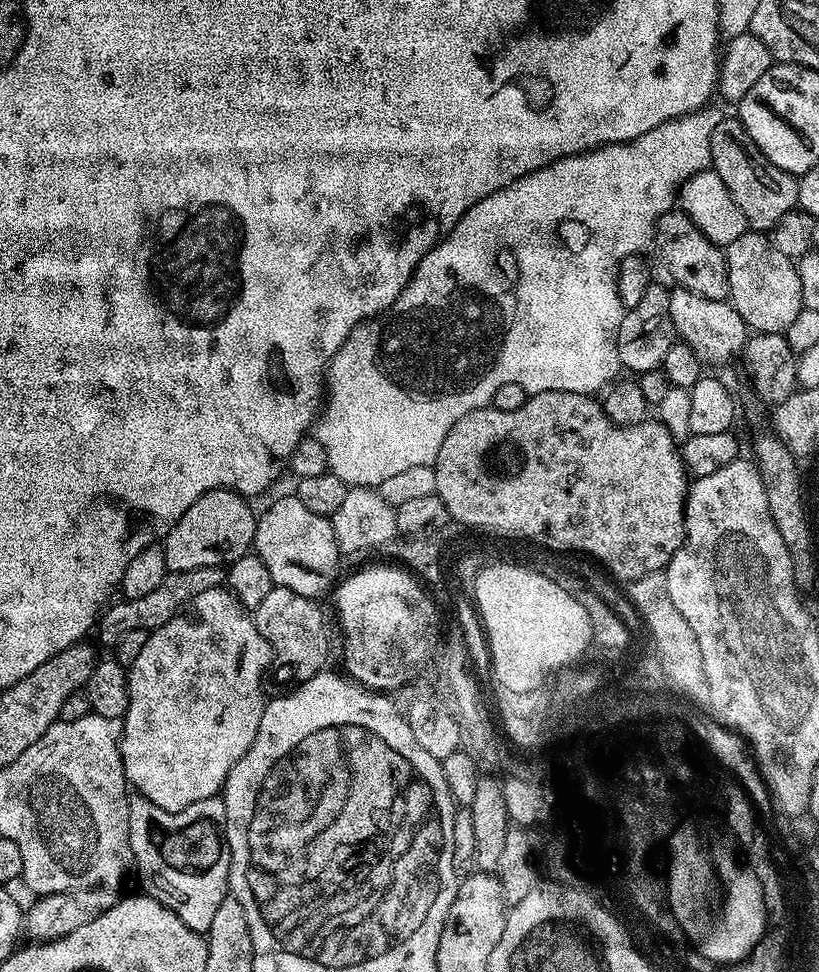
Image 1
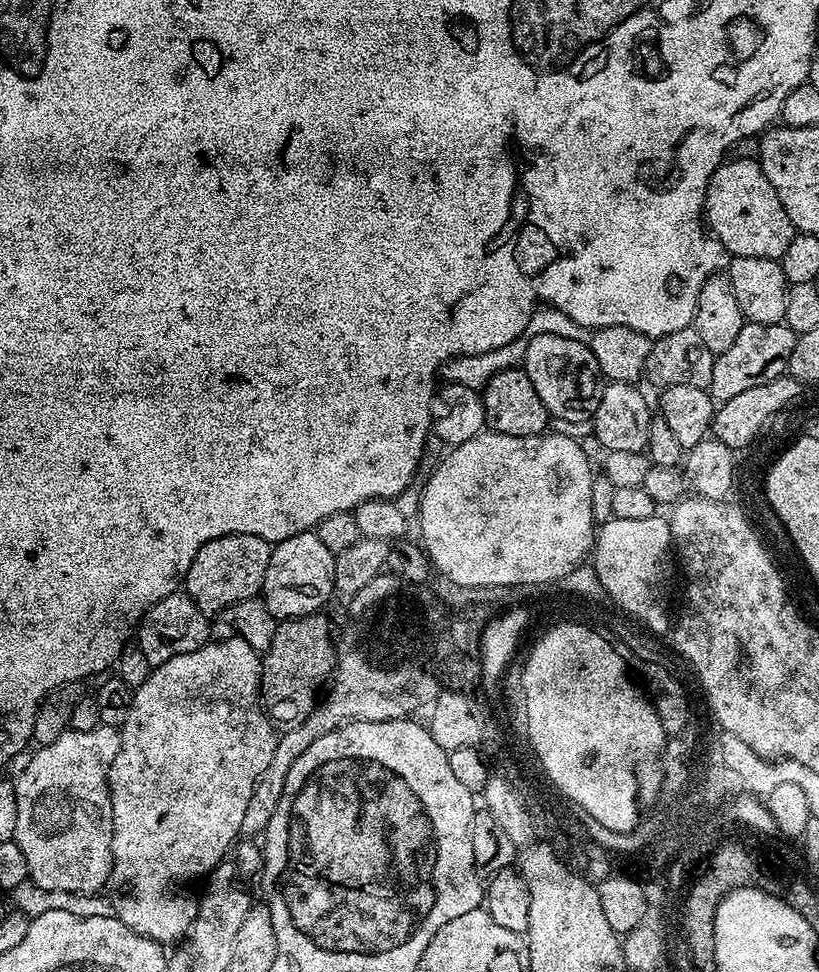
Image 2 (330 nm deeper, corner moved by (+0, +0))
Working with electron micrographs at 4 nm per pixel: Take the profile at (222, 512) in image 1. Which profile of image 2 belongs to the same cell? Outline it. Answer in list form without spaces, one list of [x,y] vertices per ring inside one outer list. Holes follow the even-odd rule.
[[[226,534],[222,538],[214,538],[203,544],[194,554],[194,562],[190,562],[190,570],[184,575],[183,591],[206,614],[215,614],[226,606],[250,600],[261,595],[266,578],[266,566],[270,566],[270,554],[273,545],[254,534]]]

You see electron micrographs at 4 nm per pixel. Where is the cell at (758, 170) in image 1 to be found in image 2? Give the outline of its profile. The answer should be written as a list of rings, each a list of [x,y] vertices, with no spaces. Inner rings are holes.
[[[756,158],[725,159],[708,180],[708,194],[704,197],[702,212],[711,235],[733,257],[780,260],[794,235],[790,218]]]

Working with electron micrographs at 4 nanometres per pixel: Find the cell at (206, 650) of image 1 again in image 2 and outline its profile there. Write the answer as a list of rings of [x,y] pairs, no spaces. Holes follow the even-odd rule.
[[[216,638],[190,654],[175,656],[170,663],[155,665],[149,671],[146,682],[135,689],[131,712],[124,727],[120,729],[120,749],[108,775],[108,788],[112,791],[112,874],[108,878],[106,895],[112,900],[115,916],[123,924],[130,926],[130,930],[134,930],[139,936],[150,938],[155,944],[169,946],[175,940],[180,940],[183,936],[185,939],[189,935],[192,923],[198,915],[198,900],[197,897],[187,896],[184,887],[195,876],[200,876],[203,872],[204,875],[211,873],[227,857],[224,856],[227,852],[229,855],[230,849],[241,835],[242,818],[245,817],[246,806],[254,794],[256,783],[274,755],[278,732],[265,709],[258,703],[261,671],[261,653],[255,652],[245,640]]]

